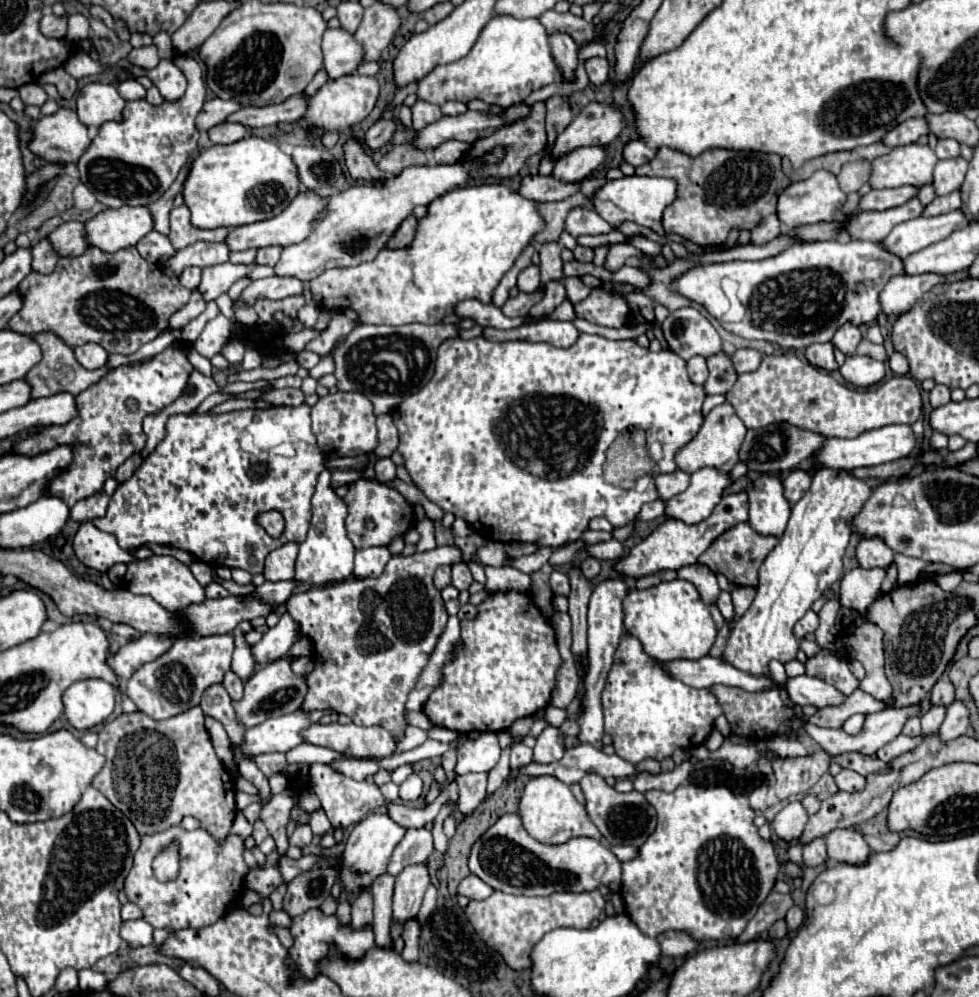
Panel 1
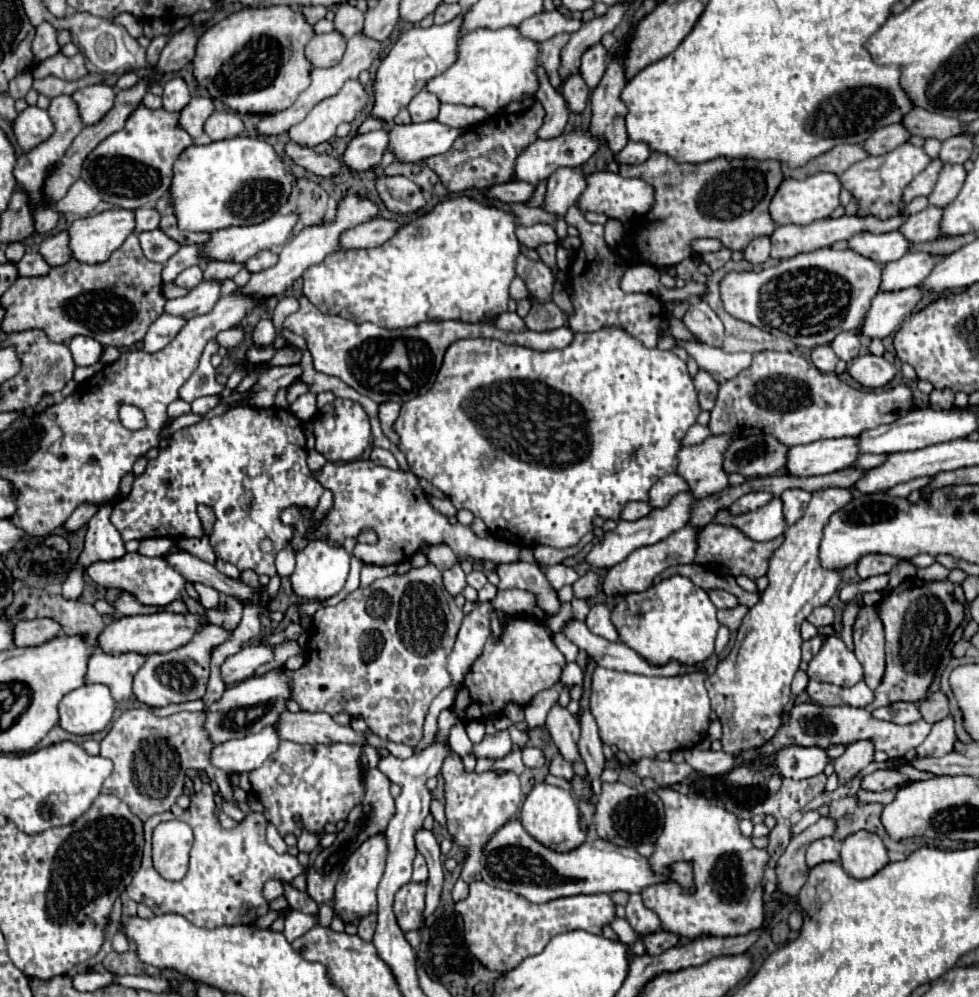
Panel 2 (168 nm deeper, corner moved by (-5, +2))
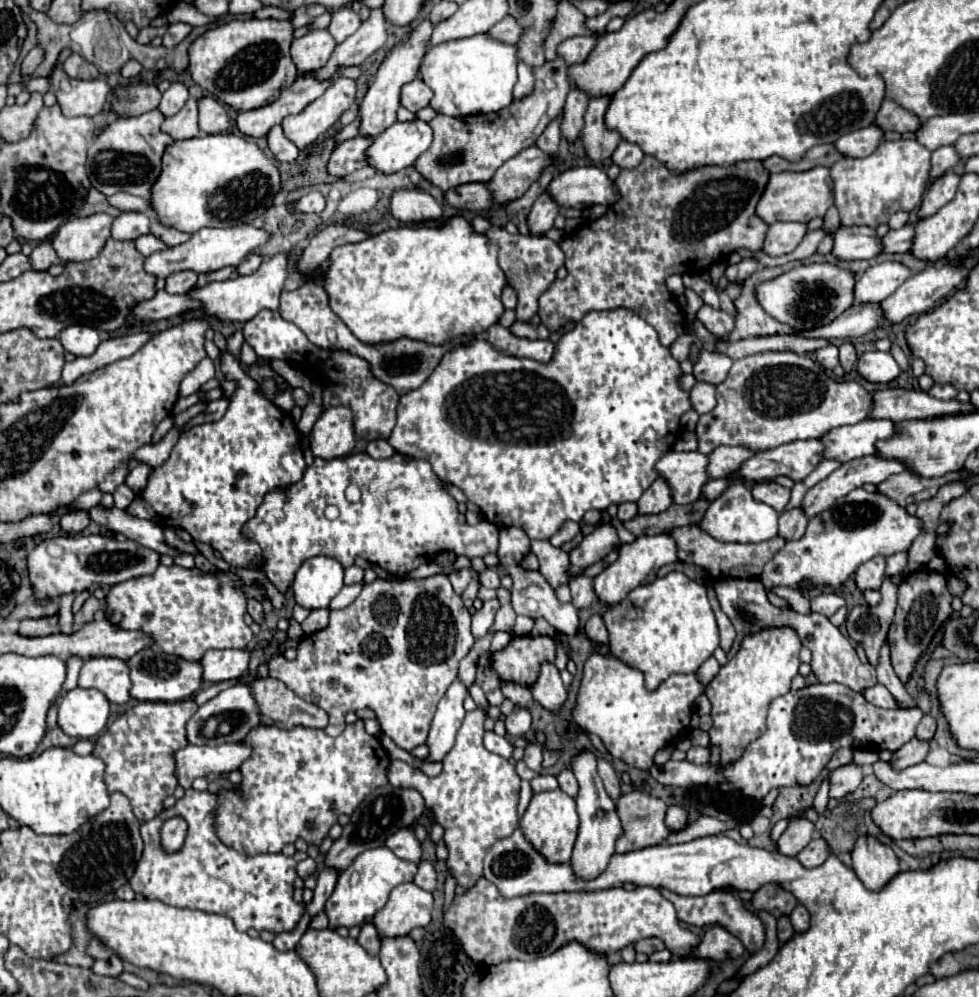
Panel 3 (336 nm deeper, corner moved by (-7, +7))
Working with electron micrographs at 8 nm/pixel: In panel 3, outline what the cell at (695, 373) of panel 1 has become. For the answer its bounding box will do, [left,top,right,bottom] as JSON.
[689,382,715,414]

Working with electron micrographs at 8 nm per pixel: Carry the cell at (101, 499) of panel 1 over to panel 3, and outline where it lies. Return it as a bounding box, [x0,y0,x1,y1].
[61,512,89,534]

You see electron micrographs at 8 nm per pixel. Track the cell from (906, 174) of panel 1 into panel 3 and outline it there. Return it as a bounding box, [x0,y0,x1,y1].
[831,140,931,226]

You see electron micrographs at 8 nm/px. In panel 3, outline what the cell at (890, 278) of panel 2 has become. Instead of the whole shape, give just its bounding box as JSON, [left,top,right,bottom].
[853,262,911,304]

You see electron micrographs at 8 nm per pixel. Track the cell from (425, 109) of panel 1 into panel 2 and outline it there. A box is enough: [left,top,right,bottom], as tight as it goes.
[407,91,439,123]

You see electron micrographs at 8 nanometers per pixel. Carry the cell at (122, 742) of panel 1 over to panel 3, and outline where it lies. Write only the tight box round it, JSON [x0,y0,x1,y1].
[93,700,197,814]

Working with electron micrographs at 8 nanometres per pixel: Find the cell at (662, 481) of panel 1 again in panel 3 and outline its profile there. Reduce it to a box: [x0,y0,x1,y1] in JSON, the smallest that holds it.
[637,478,671,514]

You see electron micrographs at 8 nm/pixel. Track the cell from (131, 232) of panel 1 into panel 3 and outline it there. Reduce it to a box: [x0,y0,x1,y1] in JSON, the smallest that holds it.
[51,214,113,262]

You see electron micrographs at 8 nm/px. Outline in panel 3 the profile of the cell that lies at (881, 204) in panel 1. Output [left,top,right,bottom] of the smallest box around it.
[931,146,959,180]

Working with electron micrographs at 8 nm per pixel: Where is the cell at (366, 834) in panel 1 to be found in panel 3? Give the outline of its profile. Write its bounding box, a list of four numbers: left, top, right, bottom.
[325,846,417,930]

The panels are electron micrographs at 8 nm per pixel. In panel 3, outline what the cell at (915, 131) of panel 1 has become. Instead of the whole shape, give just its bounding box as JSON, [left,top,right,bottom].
[835,126,883,158]

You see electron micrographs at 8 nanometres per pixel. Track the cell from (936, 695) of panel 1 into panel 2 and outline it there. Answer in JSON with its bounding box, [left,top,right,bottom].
[921,691,949,723]

